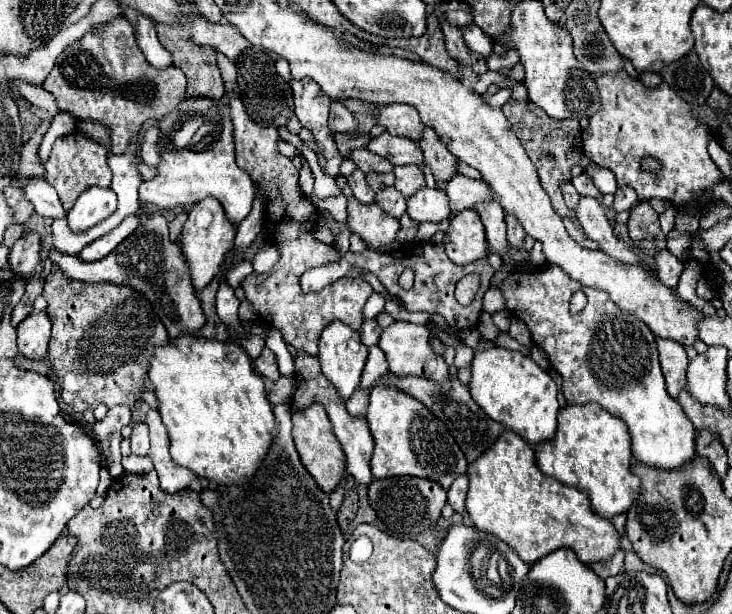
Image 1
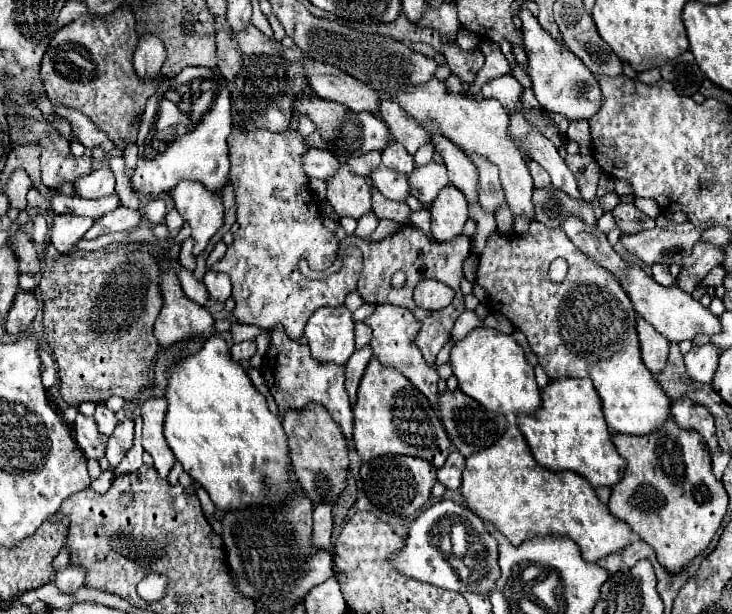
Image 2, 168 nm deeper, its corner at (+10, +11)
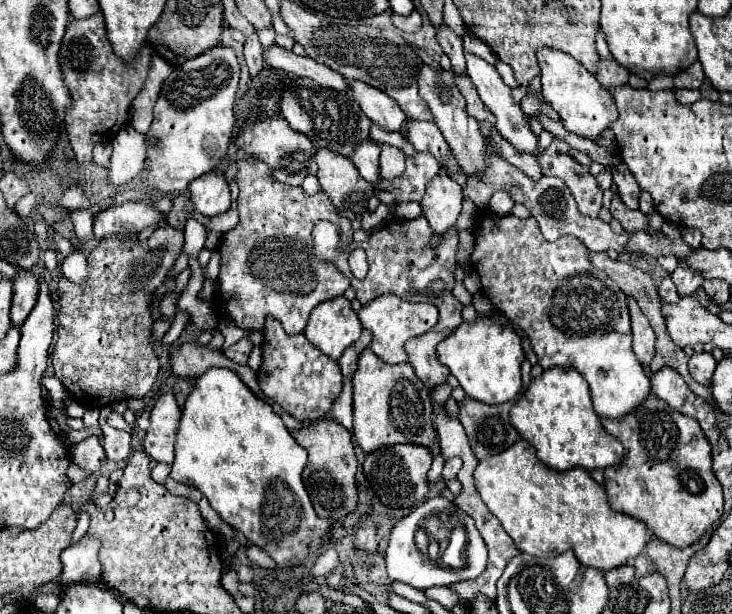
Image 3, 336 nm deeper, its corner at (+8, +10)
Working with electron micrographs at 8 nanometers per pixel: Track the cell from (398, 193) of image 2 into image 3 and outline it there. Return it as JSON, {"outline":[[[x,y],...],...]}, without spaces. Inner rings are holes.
{"outline":[[[366,141],[366,143],[358,145],[358,153],[354,153],[354,157],[352,157],[352,161],[354,161],[354,165],[358,167],[360,175],[362,175],[368,183],[372,183],[372,185],[376,185],[376,183],[382,181],[380,169],[378,169],[378,155],[380,155],[378,143]]]}

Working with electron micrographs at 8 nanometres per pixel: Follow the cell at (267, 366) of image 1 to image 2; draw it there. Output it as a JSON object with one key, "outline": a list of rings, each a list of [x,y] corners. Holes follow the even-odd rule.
{"outline":[[[240,342],[234,344],[230,350],[230,356],[234,362],[246,362],[256,354],[256,342]]]}

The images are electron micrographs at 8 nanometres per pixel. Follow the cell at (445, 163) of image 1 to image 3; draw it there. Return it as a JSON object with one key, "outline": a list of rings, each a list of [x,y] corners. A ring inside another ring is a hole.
{"outline":[[[360,81],[350,83],[350,93],[358,101],[358,105],[366,113],[366,117],[372,119],[372,123],[380,125],[382,129],[386,129],[390,133],[402,129],[406,115],[402,113],[402,109],[398,107],[398,103],[392,97],[388,97],[386,93],[374,89],[366,83],[360,83]]]}

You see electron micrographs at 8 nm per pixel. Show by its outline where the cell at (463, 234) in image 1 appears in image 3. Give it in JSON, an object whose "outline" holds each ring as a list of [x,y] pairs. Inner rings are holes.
{"outline":[[[440,173],[426,187],[426,197],[420,201],[422,215],[428,219],[436,235],[446,233],[456,225],[456,219],[462,211],[462,187],[452,181],[446,173]]]}

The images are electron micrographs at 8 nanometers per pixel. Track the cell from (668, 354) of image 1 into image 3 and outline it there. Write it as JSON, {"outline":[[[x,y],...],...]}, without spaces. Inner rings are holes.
{"outline":[[[628,299],[628,309],[630,309],[630,317],[632,317],[632,335],[634,335],[634,353],[638,357],[638,361],[648,367],[654,353],[656,353],[656,335],[654,329],[650,327],[646,315],[640,311],[638,303],[632,299]]]}

